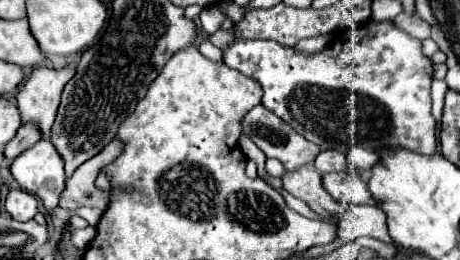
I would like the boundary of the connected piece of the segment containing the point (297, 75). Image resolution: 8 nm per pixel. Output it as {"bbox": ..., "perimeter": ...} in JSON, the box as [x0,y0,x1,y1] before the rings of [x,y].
{"bbox":[223,20,437,154],"perimeter":[[[369,20],[361,26],[355,26],[355,28],[349,28],[341,34],[337,34],[337,40],[331,42],[331,46],[327,46],[325,50],[321,52],[315,52],[315,54],[303,54],[303,52],[297,52],[295,48],[291,46],[281,46],[279,42],[275,40],[249,40],[249,38],[235,38],[233,42],[229,42],[227,48],[223,48],[223,62],[227,66],[233,66],[237,70],[241,70],[243,74],[247,74],[249,78],[257,78],[257,82],[263,86],[263,106],[267,106],[271,112],[275,112],[281,120],[285,120],[297,134],[305,136],[309,142],[317,144],[321,150],[329,150],[329,148],[335,148],[335,150],[341,150],[345,152],[347,148],[351,146],[361,146],[365,150],[379,150],[379,148],[387,148],[387,146],[401,146],[401,148],[409,148],[409,150],[415,150],[415,152],[429,152],[433,154],[435,152],[435,144],[437,144],[437,138],[435,138],[435,118],[431,116],[431,96],[429,96],[429,88],[431,88],[431,80],[433,80],[433,62],[421,52],[421,40],[417,38],[411,38],[407,32],[399,30],[391,20],[385,20],[385,22],[375,22],[375,20]]]}

